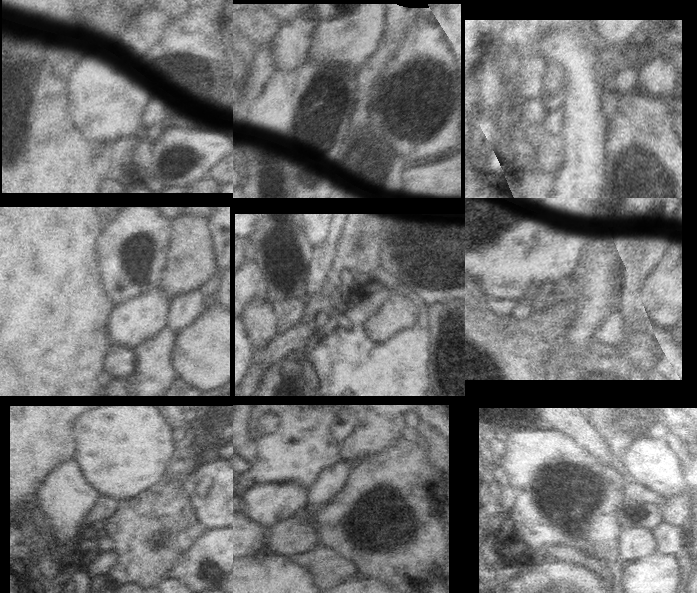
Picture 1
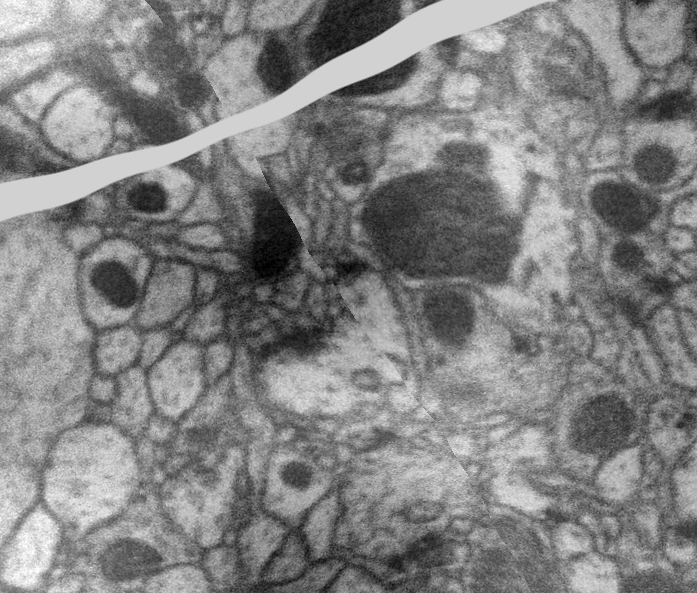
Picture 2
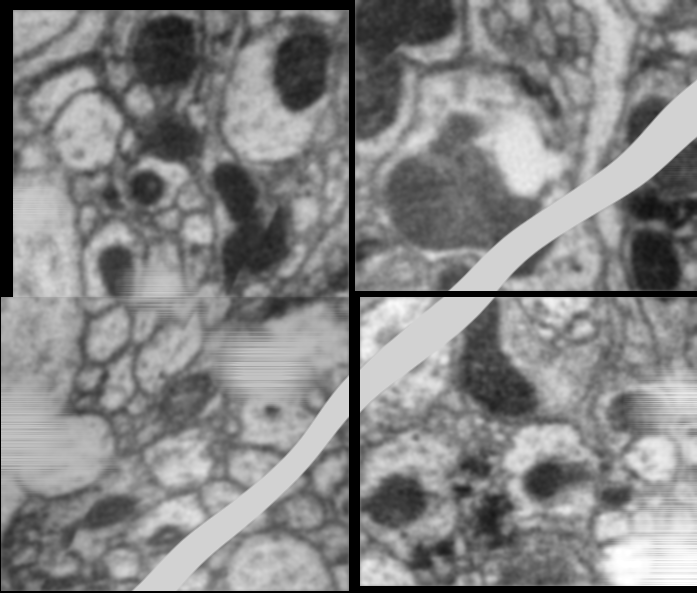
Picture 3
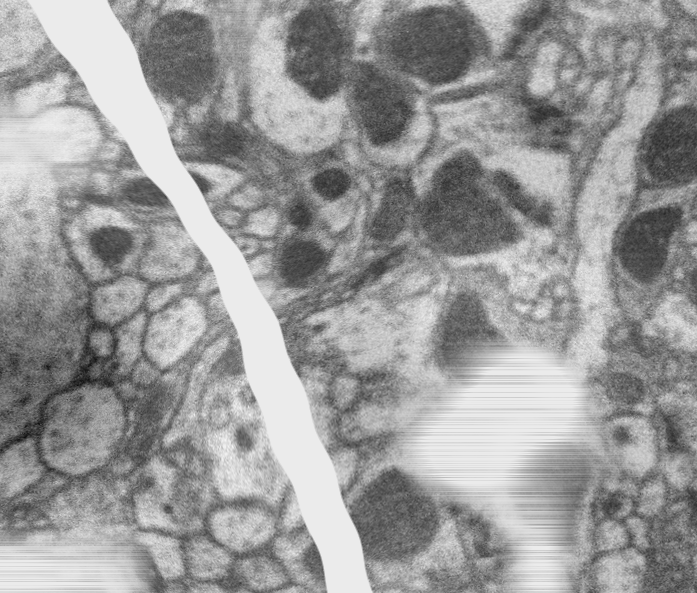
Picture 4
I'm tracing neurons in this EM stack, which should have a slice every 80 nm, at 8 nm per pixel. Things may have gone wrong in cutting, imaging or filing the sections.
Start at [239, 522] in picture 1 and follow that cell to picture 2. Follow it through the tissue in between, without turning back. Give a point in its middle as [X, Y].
[222, 565]

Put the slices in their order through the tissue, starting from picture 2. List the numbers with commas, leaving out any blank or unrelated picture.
2, 3, 1, 4

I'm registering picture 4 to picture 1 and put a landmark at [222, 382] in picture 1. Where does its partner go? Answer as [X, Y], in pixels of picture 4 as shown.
[175, 365]

